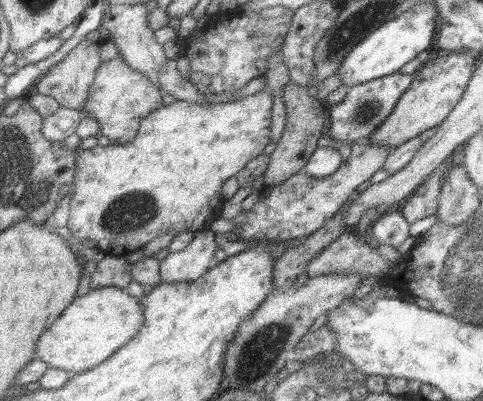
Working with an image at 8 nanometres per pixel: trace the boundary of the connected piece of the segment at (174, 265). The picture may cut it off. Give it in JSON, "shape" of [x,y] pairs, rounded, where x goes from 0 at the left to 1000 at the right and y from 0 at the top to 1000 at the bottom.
{"shape":[[[433,569],[406,576],[400,599],[375,626],[350,631],[333,651],[337,703],[404,703],[447,658],[447,586]]]}

